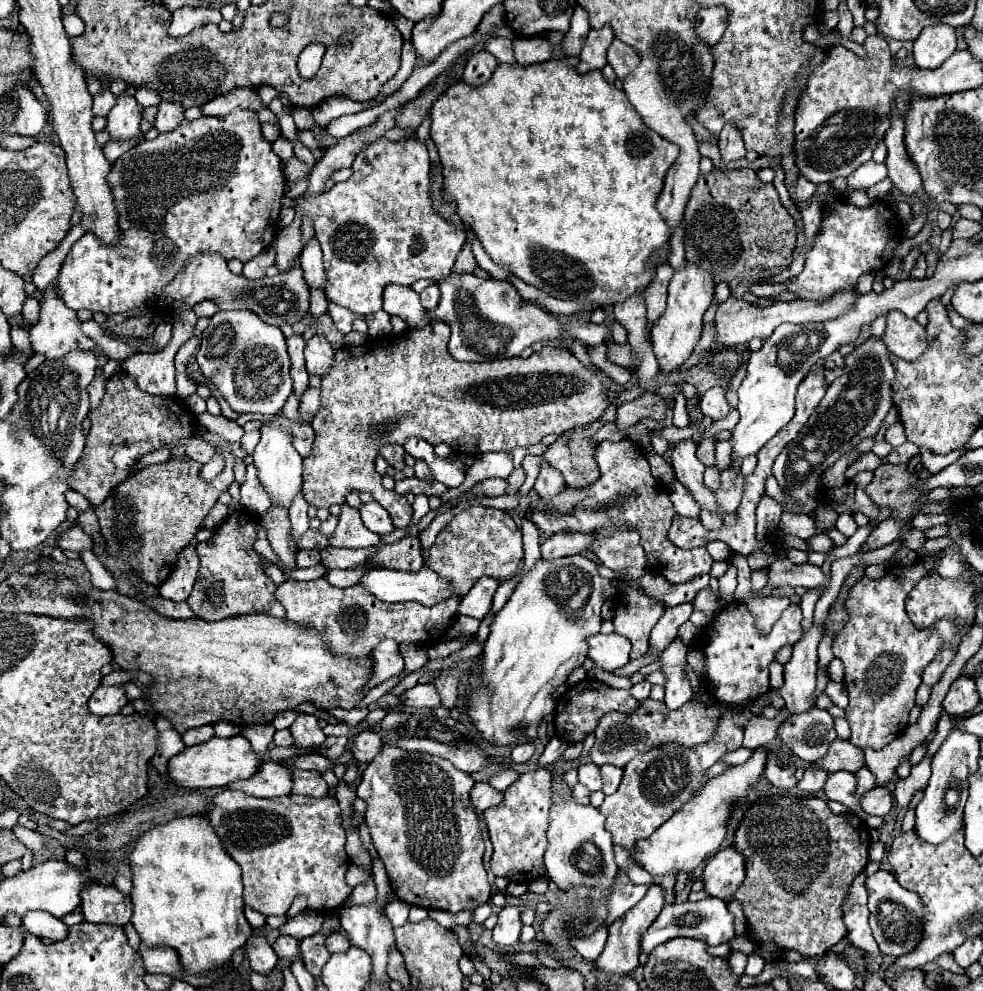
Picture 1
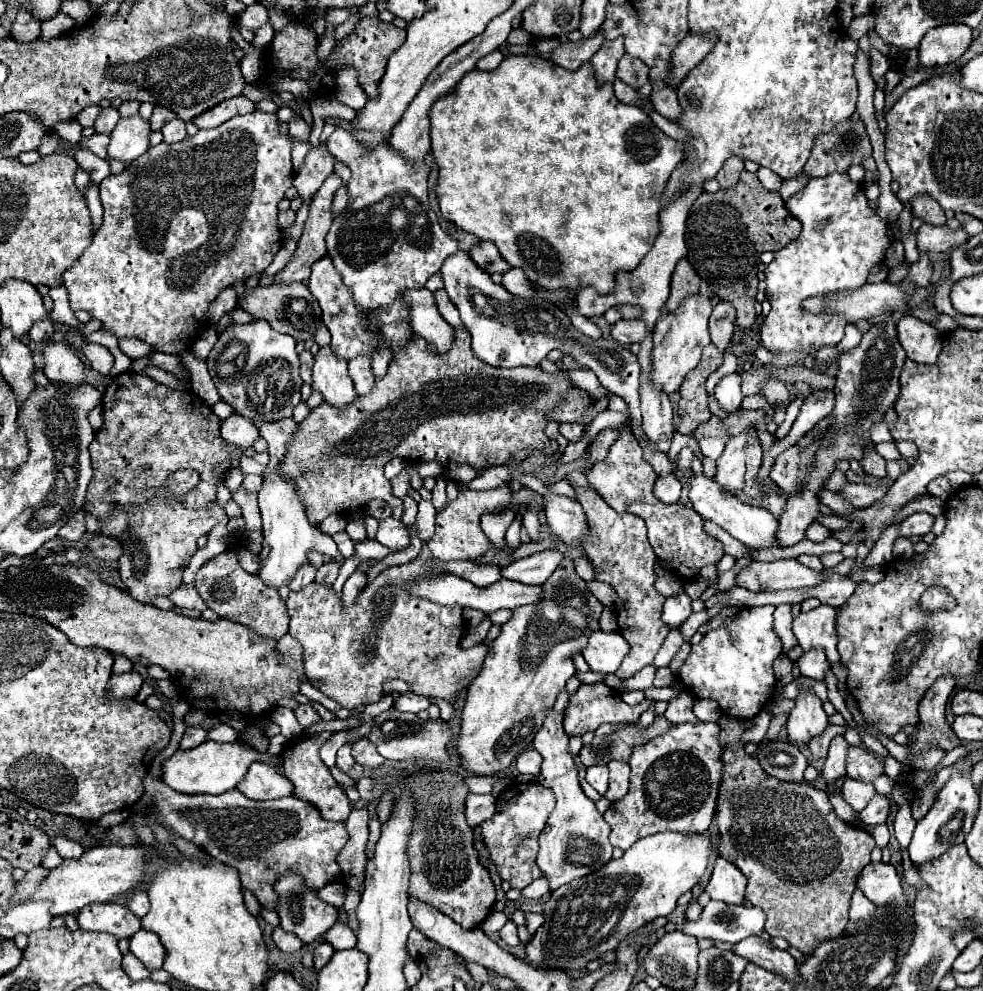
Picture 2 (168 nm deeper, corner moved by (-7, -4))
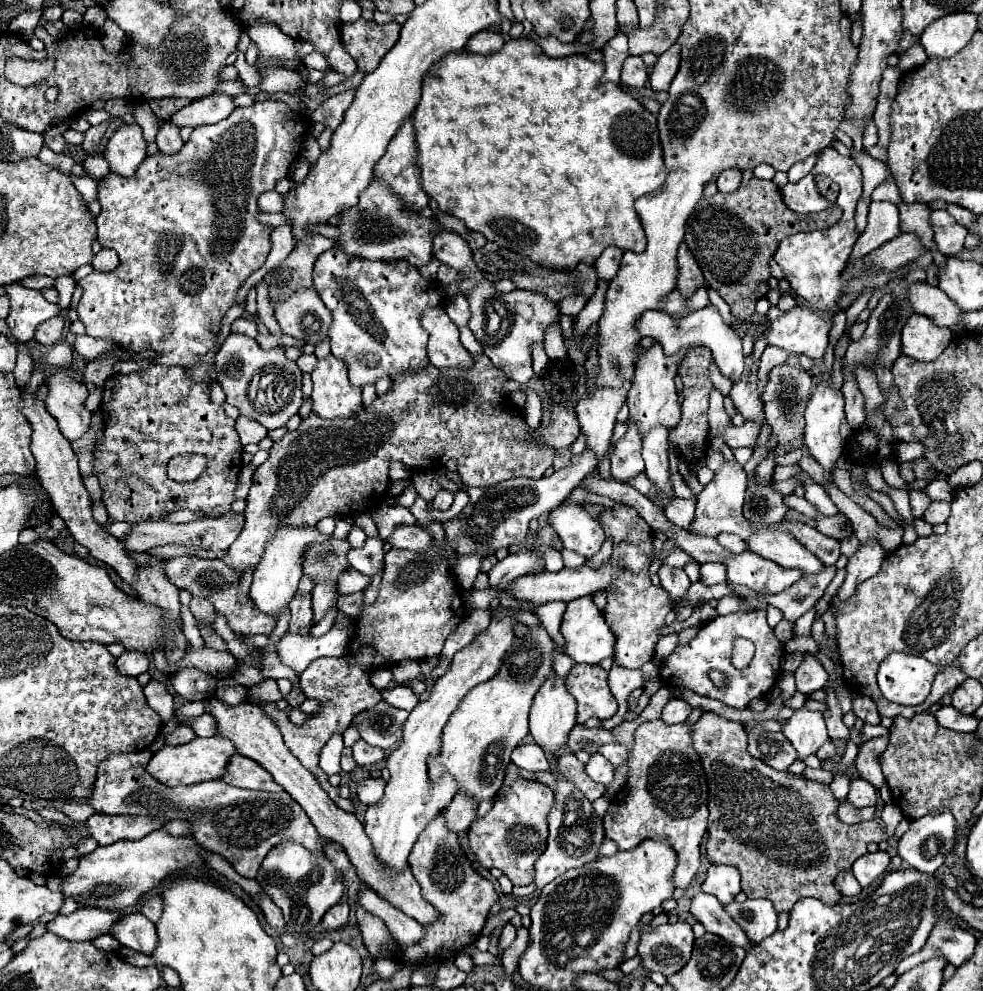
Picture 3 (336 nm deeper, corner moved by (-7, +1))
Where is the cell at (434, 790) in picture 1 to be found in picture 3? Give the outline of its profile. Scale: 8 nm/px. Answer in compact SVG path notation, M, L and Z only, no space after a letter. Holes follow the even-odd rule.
M439 812L419 834L409 856L409 868L415 880L419 882L425 900L441 912L441 920L431 926L425 926L425 938L419 944L405 948L399 946L399 960L425 964L441 960L443 952L459 954L465 946L473 944L481 936L489 908L497 902L497 892L489 880L485 880L481 874L473 870L471 862L465 858L465 852L461 850L459 836L447 828L443 812Z

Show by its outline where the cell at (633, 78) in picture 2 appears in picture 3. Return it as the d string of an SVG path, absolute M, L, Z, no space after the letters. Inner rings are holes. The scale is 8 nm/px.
M629 56L629 58L623 62L621 82L623 82L625 86L633 86L633 88L641 88L641 86L647 84L647 70L645 70L645 64L643 64L641 58Z

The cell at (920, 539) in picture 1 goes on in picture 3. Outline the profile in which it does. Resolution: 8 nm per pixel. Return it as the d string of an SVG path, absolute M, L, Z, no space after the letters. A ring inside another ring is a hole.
M825 566L821 572L803 576L799 582L779 594L761 594L761 602L777 606L787 620L797 620L815 606L815 602L821 598L821 594L833 580L835 572L835 566Z

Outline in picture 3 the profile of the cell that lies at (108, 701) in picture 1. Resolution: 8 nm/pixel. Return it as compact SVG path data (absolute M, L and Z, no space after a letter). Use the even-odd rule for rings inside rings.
M125 650L125 652L117 658L115 666L117 666L119 674L137 678L139 674L147 672L149 658L147 658L147 654L143 654L143 652L131 652L131 650Z

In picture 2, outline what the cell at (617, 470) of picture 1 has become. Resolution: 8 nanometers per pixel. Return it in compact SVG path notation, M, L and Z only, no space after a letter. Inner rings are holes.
M629 425L621 427L619 439L611 445L609 455L601 463L595 464L585 475L595 491L607 503L611 503L615 511L629 511L645 519L649 541L655 549L655 555L661 561L669 561L679 577L695 577L703 565L717 565L719 557L723 557L723 545L703 531L703 519L693 509L687 509L679 503L667 505L653 497L653 483L657 475L653 467L643 459L643 451L637 439L633 437Z

